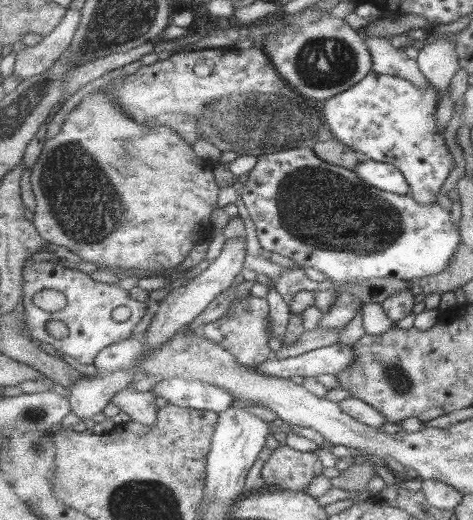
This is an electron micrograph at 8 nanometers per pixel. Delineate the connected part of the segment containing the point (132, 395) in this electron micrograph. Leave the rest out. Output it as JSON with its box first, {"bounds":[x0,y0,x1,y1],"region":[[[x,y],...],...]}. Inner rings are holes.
{"bounds":[112,387,161,425],"region":[[[129,387],[116,393],[112,403],[116,403],[131,419],[155,425],[161,409],[157,406],[157,397],[154,390],[142,392],[135,387]]]}

